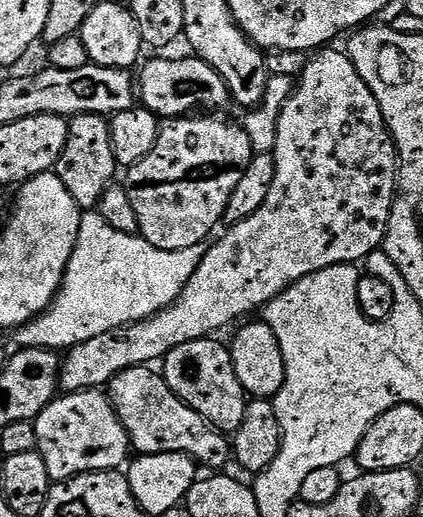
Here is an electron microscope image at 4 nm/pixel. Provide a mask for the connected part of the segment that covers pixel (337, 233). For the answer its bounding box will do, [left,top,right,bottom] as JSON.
[59,50,399,393]

